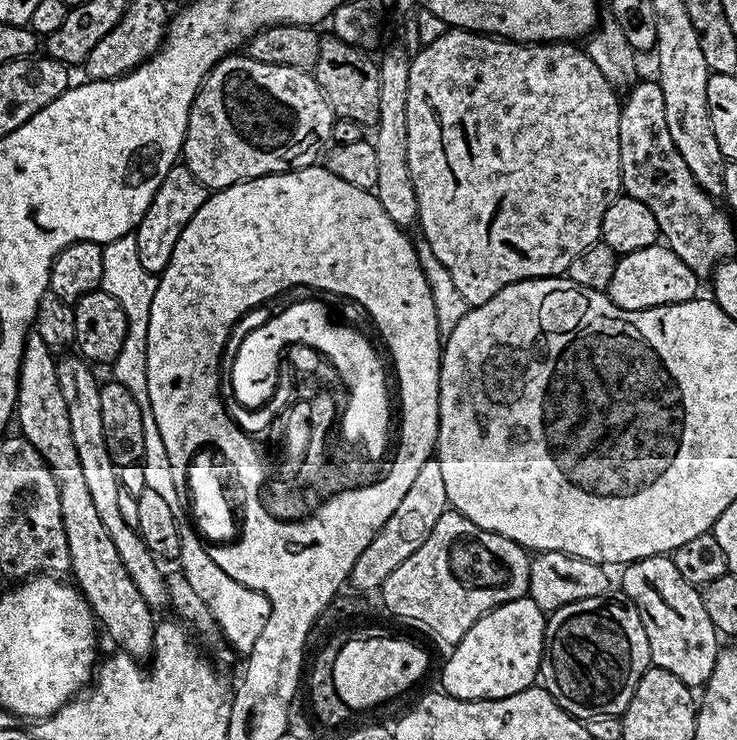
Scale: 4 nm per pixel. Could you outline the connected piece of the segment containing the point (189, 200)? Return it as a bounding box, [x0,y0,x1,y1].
[136,162,210,274]

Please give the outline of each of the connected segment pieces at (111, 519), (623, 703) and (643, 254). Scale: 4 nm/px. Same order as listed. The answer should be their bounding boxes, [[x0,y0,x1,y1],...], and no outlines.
[[56,354,168,610],[540,594,652,722],[606,243,698,310]]

